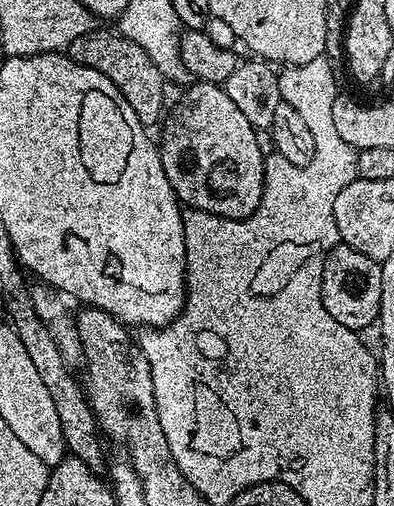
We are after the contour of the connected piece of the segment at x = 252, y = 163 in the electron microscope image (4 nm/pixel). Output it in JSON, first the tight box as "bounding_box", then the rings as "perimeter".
{"bounding_box":[158,80,266,219],"perimeter":[[[197,80],[192,84],[196,85],[190,86],[181,95],[180,102],[173,109],[171,106],[170,112],[163,118],[158,136],[162,171],[166,171],[166,179],[170,179],[170,187],[176,192],[181,206],[230,219],[250,217],[259,207],[264,190],[266,155],[258,147],[257,129],[247,121],[242,111],[238,111],[238,106],[217,82]]]}

